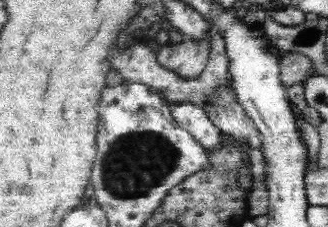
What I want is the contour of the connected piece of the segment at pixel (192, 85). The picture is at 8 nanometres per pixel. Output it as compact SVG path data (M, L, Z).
M214 33L212 41L215 45L210 46L208 62L202 71L202 75L192 79L179 77L179 74L165 69L165 67L159 63L156 53L153 52L148 45L137 44L126 49L119 49L113 46L107 58L110 67L116 69L116 71L122 75L125 82L141 83L149 86L157 91L168 103L192 103L206 111L204 107L208 99L216 92L217 88L225 86L227 90L233 90L231 83L228 83L230 77L230 73L228 72L229 58L223 47L223 41L221 41L221 34Z

